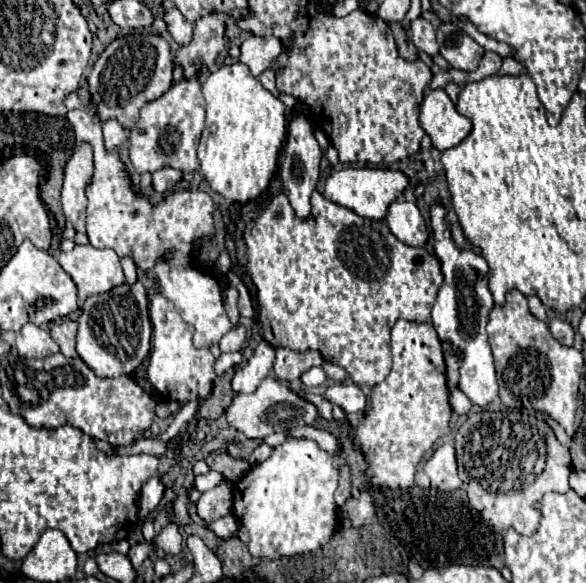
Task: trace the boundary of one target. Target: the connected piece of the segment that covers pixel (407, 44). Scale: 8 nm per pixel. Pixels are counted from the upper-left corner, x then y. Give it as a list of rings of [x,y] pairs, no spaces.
[[[400,22],[390,24],[390,30],[392,30],[392,34],[394,34],[394,40],[396,40],[396,46],[398,46],[398,54],[400,54],[404,60],[414,62],[414,60],[418,58],[418,56],[416,56],[416,48],[414,48],[414,44],[408,40],[402,24],[400,24]]]

